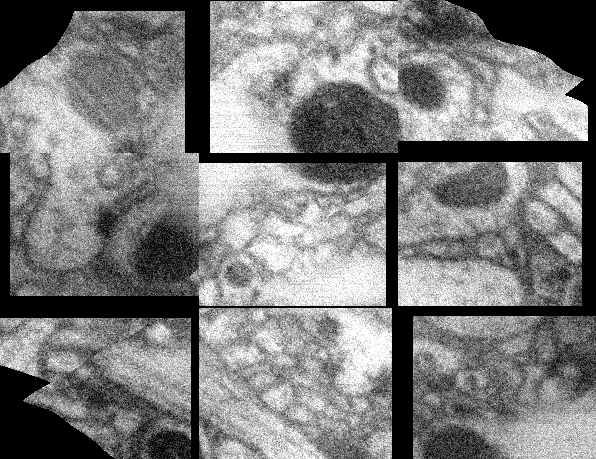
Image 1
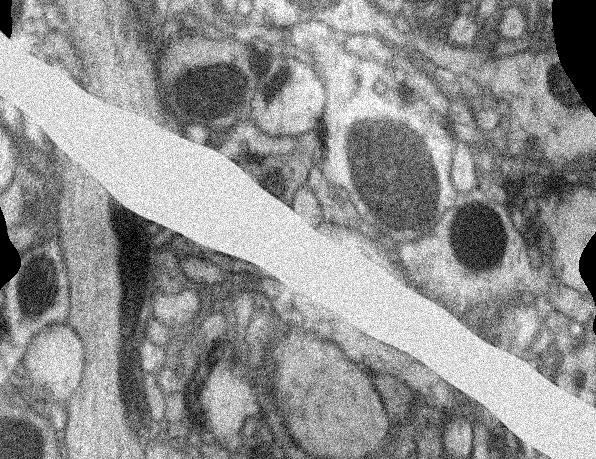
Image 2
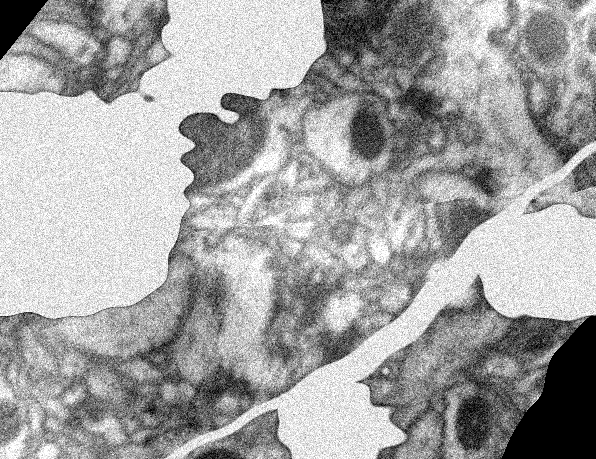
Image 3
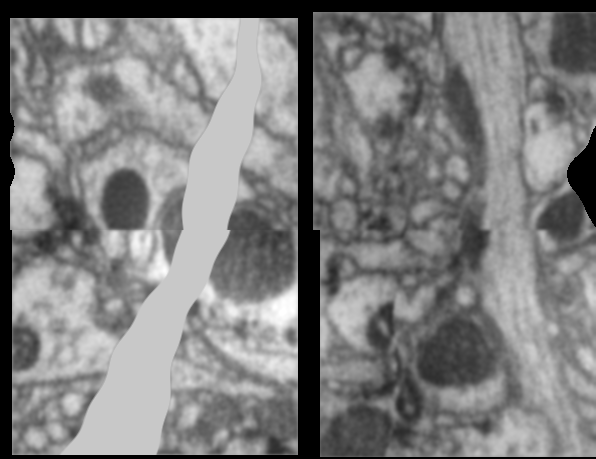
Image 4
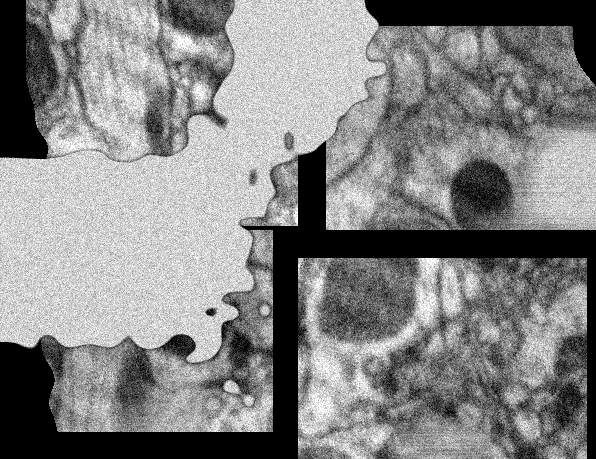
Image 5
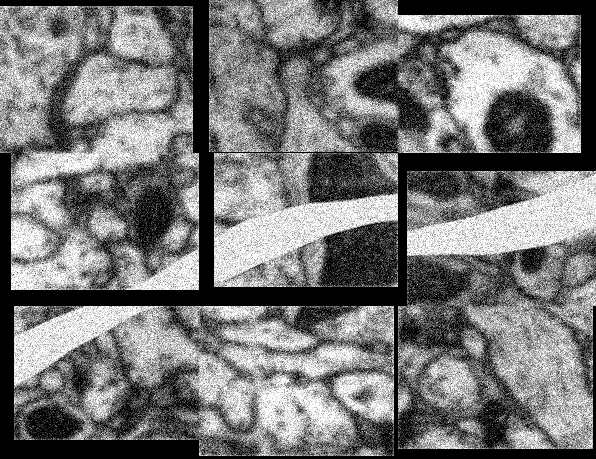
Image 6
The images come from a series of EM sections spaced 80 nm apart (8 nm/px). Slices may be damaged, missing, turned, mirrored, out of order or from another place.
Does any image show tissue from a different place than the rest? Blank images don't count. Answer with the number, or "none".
6

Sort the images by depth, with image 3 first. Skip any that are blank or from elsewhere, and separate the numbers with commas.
3, 1, 4, 2, 5

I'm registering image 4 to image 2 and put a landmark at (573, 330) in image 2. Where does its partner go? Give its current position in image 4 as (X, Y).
(25, 111)

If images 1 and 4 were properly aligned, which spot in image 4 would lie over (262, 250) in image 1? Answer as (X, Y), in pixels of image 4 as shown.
(342, 228)

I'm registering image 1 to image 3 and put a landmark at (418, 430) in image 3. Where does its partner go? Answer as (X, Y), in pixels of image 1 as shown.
(240, 442)

